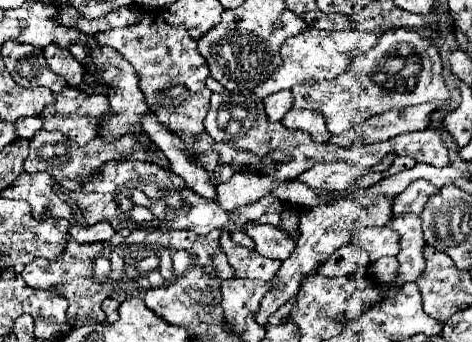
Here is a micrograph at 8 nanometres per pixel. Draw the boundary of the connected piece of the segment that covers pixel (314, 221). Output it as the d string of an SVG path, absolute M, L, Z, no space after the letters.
M363 191L359 193L357 199L343 197L325 207L315 207L315 209L305 211L305 215L301 217L301 223L299 223L301 235L297 239L297 247L291 253L291 257L287 257L281 263L281 269L277 271L281 275L281 281L277 283L277 289L269 291L265 295L265 299L261 301L261 307L257 311L257 323L265 325L269 315L273 315L281 305L285 305L289 299L293 299L303 281L303 275L317 269L317 265L323 263L335 249L349 243L349 233L355 227L385 227L391 217L393 217L393 197L385 197L385 195L375 195L375 197L369 195L367 197Z

